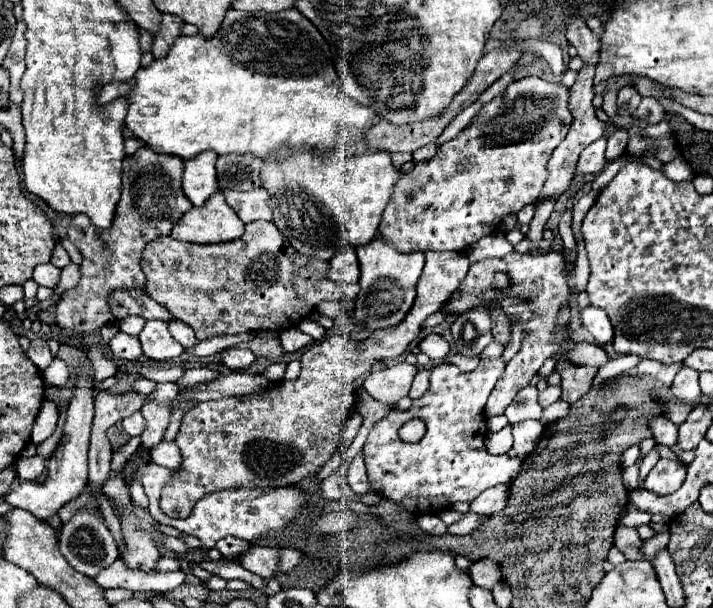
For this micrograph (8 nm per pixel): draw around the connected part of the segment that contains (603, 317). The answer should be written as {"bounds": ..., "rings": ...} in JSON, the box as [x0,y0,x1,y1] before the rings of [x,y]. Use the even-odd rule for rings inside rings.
{"bounds":[581,306,613,346],"rings":[[[587,306],[585,310],[581,310],[581,320],[583,320],[583,326],[593,334],[597,344],[603,346],[603,344],[613,340],[611,320],[609,320],[609,316],[601,308]]]}

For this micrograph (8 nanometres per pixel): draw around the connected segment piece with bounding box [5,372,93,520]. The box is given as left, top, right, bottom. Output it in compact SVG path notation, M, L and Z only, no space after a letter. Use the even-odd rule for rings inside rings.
M81 372L79 382L75 386L73 398L69 400L69 410L67 410L67 422L63 428L63 438L57 444L55 454L51 456L47 468L47 480L45 482L21 482L17 484L5 500L17 508L23 508L31 512L39 520L47 520L49 516L57 514L57 510L77 498L83 488L87 486L87 448L89 448L89 434L91 434L91 422L93 422L93 396L91 396L91 382L87 376Z

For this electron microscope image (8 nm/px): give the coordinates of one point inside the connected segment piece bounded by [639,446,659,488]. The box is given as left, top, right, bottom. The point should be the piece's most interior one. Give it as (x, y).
(650, 460)

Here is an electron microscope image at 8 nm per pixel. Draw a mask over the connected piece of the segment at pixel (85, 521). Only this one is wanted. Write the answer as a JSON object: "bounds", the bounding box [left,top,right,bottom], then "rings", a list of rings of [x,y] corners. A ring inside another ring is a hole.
{"bounds":[59,512,119,578],"rings":[[[77,512],[69,522],[63,524],[63,528],[59,532],[59,548],[61,548],[61,554],[67,558],[67,562],[77,572],[81,572],[89,578],[95,578],[101,570],[105,570],[119,558],[119,550],[117,550],[117,544],[113,540],[111,532],[91,512]]]}

